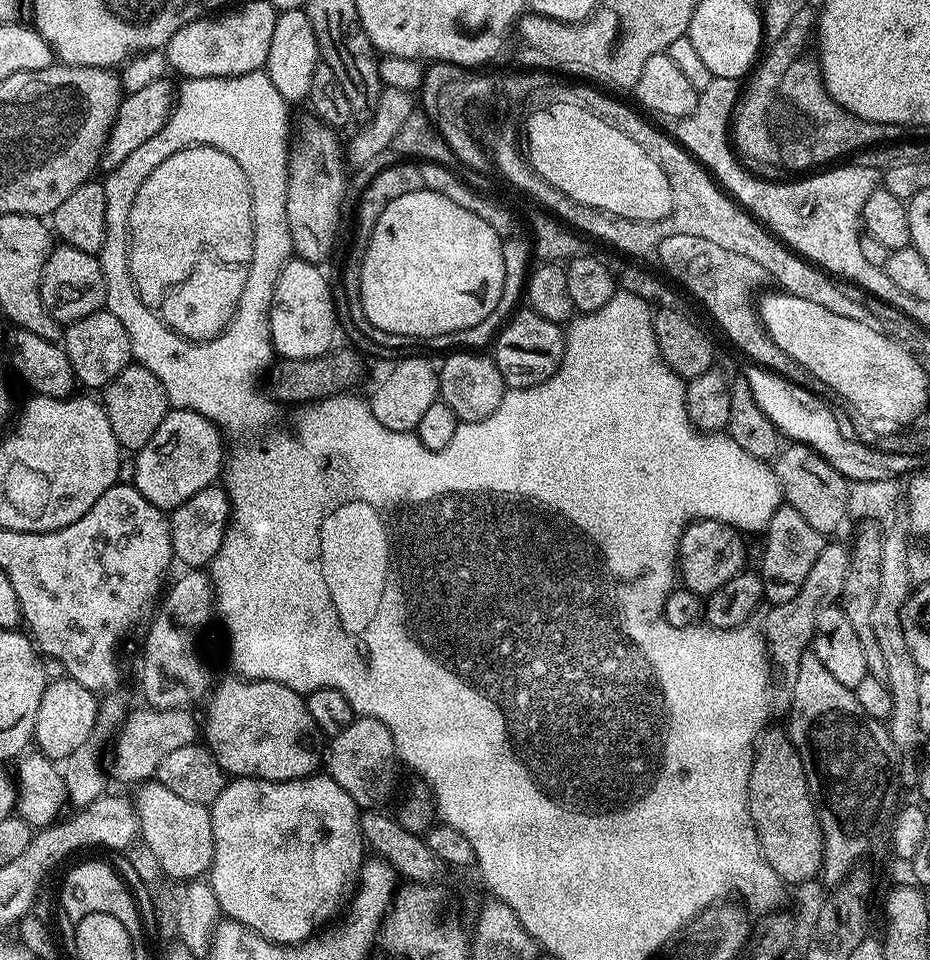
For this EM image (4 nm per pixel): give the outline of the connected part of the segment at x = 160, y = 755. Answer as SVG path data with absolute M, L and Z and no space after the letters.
M143 706L144 708L136 708L128 716L128 721L124 725L119 725L118 731L114 736L114 744L116 740L116 749L112 752L112 768L110 764L110 776L117 780L120 784L132 783L133 786L139 785L141 782L148 782L156 775L159 764L168 754L174 750L181 749L184 746L190 746L197 743L198 740L198 720L191 716L188 708L153 708L151 706Z

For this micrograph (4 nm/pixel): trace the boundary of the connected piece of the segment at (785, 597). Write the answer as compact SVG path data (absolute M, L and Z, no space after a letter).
M781 503L780 509L770 518L764 538L764 557L760 560L758 571L764 581L764 600L769 605L790 602L798 590L802 590L802 582L806 582L806 574L810 574L810 566L818 562L818 554L822 554L826 543L825 533L814 530L798 510Z

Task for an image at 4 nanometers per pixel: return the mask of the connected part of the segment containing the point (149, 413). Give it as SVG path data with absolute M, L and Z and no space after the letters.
M135 362L122 369L105 388L102 389L102 403L106 410L106 418L110 418L110 430L114 430L114 438L125 453L135 454L154 438L154 430L162 426L167 418L170 405L166 398L166 390L162 390L162 382L150 374L141 364Z

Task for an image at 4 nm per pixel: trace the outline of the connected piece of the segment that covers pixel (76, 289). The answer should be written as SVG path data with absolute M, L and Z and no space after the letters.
M53 247L42 270L40 293L48 313L64 326L78 318L86 318L86 314L101 311L106 302L106 282L102 278L99 259L77 248Z

